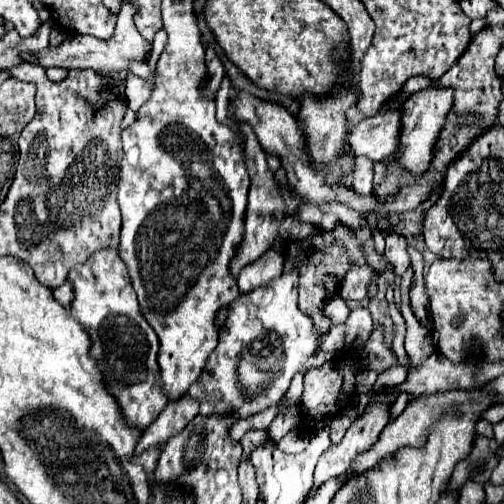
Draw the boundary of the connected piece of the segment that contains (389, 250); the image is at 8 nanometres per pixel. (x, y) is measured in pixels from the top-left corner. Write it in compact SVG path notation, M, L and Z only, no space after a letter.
M400 234L386 236L386 252L384 252L384 256L386 256L386 260L392 266L396 276L402 276L404 270L410 266L410 256L406 252L406 244L408 244L406 238L400 236Z

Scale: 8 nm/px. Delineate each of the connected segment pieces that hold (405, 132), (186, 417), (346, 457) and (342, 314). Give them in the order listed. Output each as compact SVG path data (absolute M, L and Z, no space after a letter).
M434 82L428 90L412 94L402 108L402 138L398 144L398 160L400 168L410 172L412 176L422 176L432 160L432 148L434 142L438 140L438 134L444 126L446 114L452 108L452 88L436 88Z
M188 394L186 398L182 398L182 402L168 402L162 414L158 414L158 418L144 430L136 450L144 452L154 444L166 444L174 434L182 432L196 414L198 402L194 402L194 398L190 398Z
M394 394L374 398L374 400L368 404L368 408L364 410L364 414L362 414L358 420L354 420L352 426L346 430L342 442L336 444L336 446L330 446L330 448L322 454L322 458L318 460L318 464L316 464L314 471L314 488L312 488L312 492L316 490L316 486L320 486L320 484L331 477L340 476L340 474L346 472L348 466L352 464L352 460L354 460L360 452L368 450L368 448L378 440L380 432L382 432L384 426L390 422L390 408L392 408L394 402L396 402L396 396L394 396Z
M342 298L332 300L332 304L326 306L326 318L330 318L330 324L332 324L332 326L334 326L334 324L342 324L350 312L350 308L344 306L344 300L342 300Z

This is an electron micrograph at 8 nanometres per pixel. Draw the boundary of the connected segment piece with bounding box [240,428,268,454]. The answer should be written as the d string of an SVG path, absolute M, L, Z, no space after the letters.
M252 428L252 430L248 430L244 436L242 436L242 440L240 440L240 444L244 446L244 454L250 454L260 442L264 442L266 440L266 430L262 432L262 430L256 430L256 428Z

